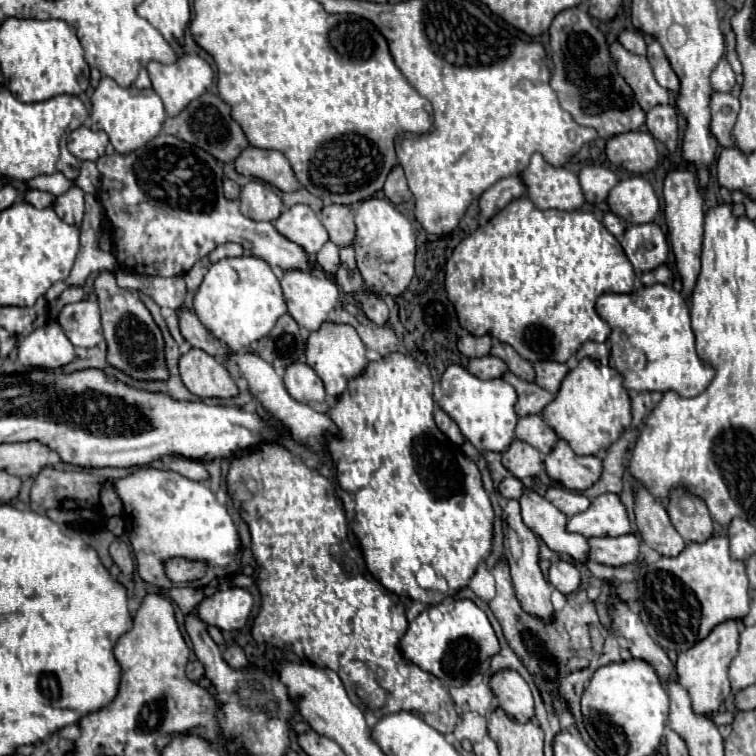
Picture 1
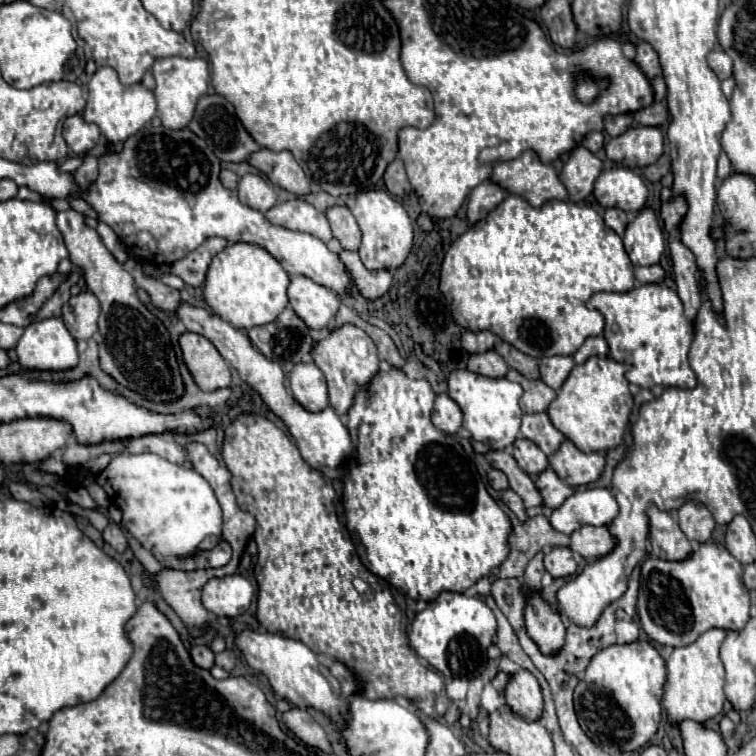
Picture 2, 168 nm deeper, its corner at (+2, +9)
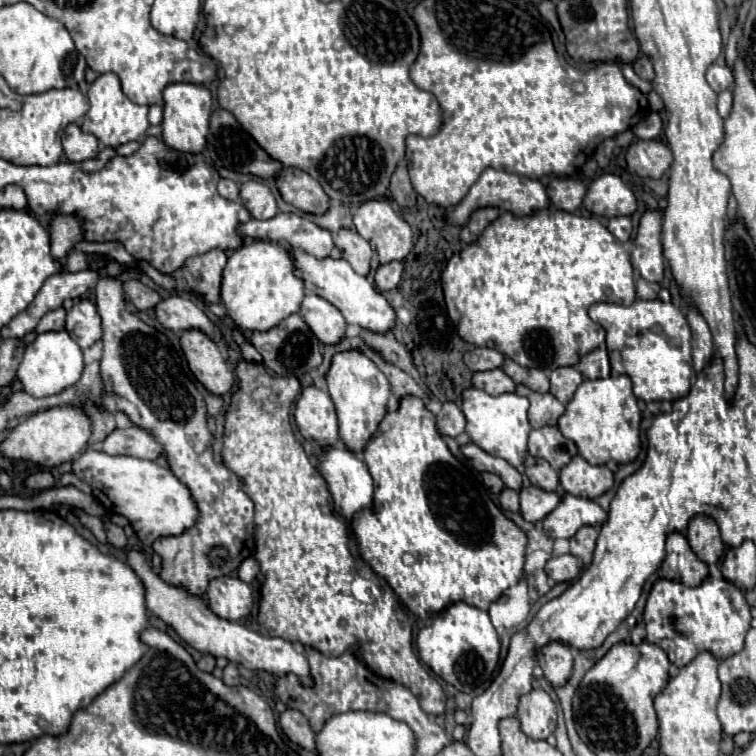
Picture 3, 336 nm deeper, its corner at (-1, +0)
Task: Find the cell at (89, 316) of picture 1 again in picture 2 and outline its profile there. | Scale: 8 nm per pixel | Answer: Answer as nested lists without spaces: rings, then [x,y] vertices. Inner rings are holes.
[[[83,291],[79,295],[73,295],[63,305],[63,321],[69,329],[69,333],[79,339],[91,339],[91,335],[97,331],[97,319],[99,319],[99,301],[91,291]]]

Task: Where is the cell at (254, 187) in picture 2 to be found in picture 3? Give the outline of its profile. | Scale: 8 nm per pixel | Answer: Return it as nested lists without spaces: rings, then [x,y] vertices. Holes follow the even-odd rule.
[[[256,180],[244,182],[240,186],[240,198],[242,204],[248,208],[248,212],[252,214],[252,218],[256,220],[268,220],[278,214],[276,198],[264,182],[256,182]]]

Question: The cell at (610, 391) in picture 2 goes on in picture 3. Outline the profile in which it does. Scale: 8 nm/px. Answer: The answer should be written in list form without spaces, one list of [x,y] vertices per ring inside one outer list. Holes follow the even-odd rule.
[[[616,374],[616,376],[608,376],[608,378],[598,378],[598,380],[584,380],[576,388],[574,398],[568,402],[564,416],[560,416],[558,428],[568,440],[572,440],[578,446],[578,454],[582,458],[586,458],[590,464],[608,464],[610,460],[616,464],[628,464],[638,456],[640,446],[642,446],[640,420],[642,420],[642,416],[640,416],[638,400],[632,394],[632,380],[628,376]]]

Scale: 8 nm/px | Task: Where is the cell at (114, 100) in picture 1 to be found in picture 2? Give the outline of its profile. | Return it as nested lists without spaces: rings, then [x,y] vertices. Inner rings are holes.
[[[99,67],[89,81],[89,97],[87,97],[83,119],[99,125],[101,133],[109,139],[109,143],[127,141],[133,133],[143,129],[147,121],[153,119],[155,111],[157,111],[157,103],[153,91],[149,91],[141,83],[135,83],[131,87],[123,85],[111,67]]]

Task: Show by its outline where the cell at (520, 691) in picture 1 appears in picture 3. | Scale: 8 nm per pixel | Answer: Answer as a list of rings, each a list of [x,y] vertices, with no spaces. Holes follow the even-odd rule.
[[[534,688],[520,698],[516,718],[528,738],[546,740],[556,728],[556,704],[542,688]]]

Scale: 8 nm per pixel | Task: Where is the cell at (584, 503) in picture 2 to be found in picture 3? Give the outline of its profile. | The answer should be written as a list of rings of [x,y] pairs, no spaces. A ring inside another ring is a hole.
[[[564,494],[560,506],[556,506],[556,510],[552,510],[552,514],[542,520],[542,524],[544,534],[550,538],[572,538],[578,528],[602,524],[606,518],[608,514],[594,500]]]

